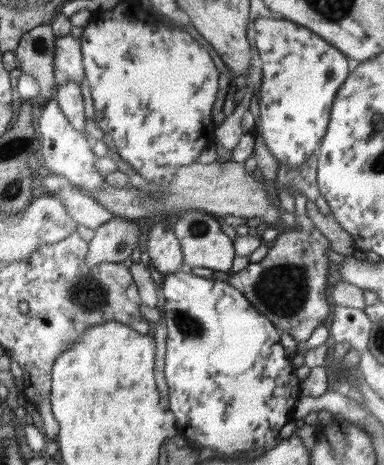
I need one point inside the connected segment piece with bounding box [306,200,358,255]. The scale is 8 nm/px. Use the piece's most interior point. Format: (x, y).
(340, 241)

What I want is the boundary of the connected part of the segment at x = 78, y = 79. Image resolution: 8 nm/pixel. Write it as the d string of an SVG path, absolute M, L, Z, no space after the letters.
M72 35L56 36L54 45L54 78L57 84L74 80L79 87L82 86L85 74L79 39Z

